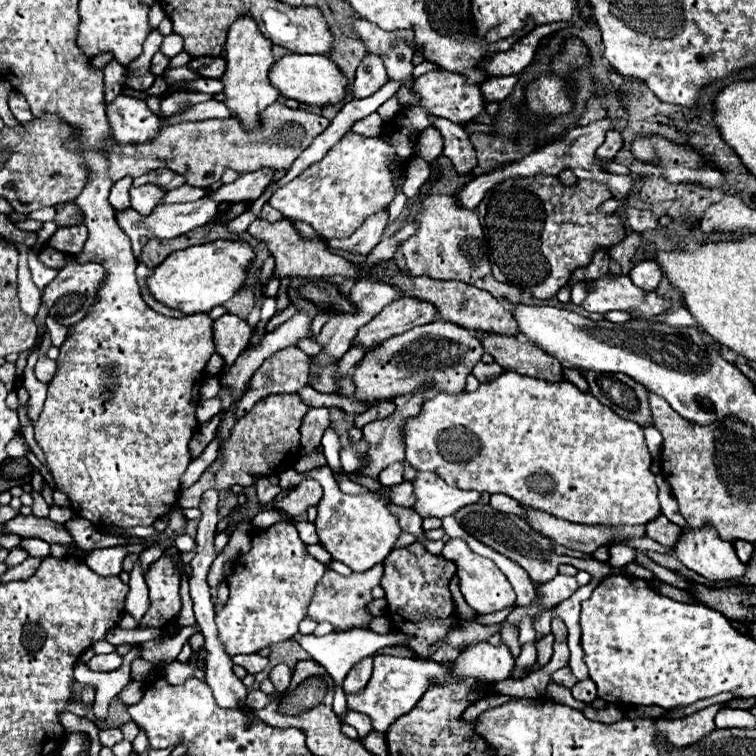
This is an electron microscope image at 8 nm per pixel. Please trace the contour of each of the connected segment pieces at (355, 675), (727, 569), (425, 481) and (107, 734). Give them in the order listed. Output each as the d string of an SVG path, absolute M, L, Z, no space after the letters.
M372 657L356 663L356 665L348 671L348 675L346 675L346 679L344 679L344 685L342 685L344 691L346 691L346 693L356 693L356 691L364 689L364 685L368 683L368 677L370 677L370 675L372 675Z
M704 525L702 529L684 531L682 537L678 539L678 543L674 545L674 553L676 553L676 557L678 557L688 569L692 569L694 573L706 577L706 579L712 581L712 583L740 579L740 577L744 575L744 571L746 571L746 565L738 559L732 543L722 541L722 539L718 537L718 533L716 533L710 525Z
M418 473L414 481L414 495L414 511L420 517L446 517L454 515L464 505L476 503L482 493L450 487L444 481L440 481L436 473Z
M114 727L114 729L102 729L100 731L100 745L102 747L112 747L114 743L118 743L118 741L122 741L124 737L122 737L122 733L120 733L120 729L118 727Z

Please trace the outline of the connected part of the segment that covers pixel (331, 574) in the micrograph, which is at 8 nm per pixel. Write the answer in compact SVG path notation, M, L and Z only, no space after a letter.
M380 563L376 567L364 571L364 573L352 573L350 577L342 577L336 571L328 571L324 575L324 579L316 585L316 593L310 601L308 615L314 617L316 621L328 621L342 631L356 629L356 627L368 629L366 625L370 623L372 615L366 611L366 605L372 601L370 591L372 591L372 587L376 587L380 583L382 573L384 573L384 569L382 569Z

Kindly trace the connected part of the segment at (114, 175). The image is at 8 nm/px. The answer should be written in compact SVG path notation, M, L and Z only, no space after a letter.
M274 103L264 109L264 129L256 133L244 133L240 121L232 119L206 119L196 123L176 123L160 129L154 141L142 145L118 145L108 141L108 161L110 179L118 181L126 175L140 177L154 169L170 169L186 179L192 187L212 187L220 181L224 169L234 169L236 173L252 173L256 169L268 167L274 171L288 171L296 157L310 147L314 137L318 137L330 121L318 113L306 109L288 109L282 103Z

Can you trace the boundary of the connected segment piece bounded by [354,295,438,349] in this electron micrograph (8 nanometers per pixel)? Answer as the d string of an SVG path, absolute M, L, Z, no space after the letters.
M402 295L400 299L396 299L396 301L392 301L388 307L384 307L368 325L364 325L364 327L358 331L354 343L362 343L362 345L366 345L366 349L370 349L370 345L374 345L376 341L386 341L388 337L400 335L400 333L404 333L404 331L416 327L416 325L432 323L432 321L436 319L436 313L438 313L438 311L436 311L436 307L434 307L432 303L420 301L420 299L416 299L416 297L406 297L406 295Z

